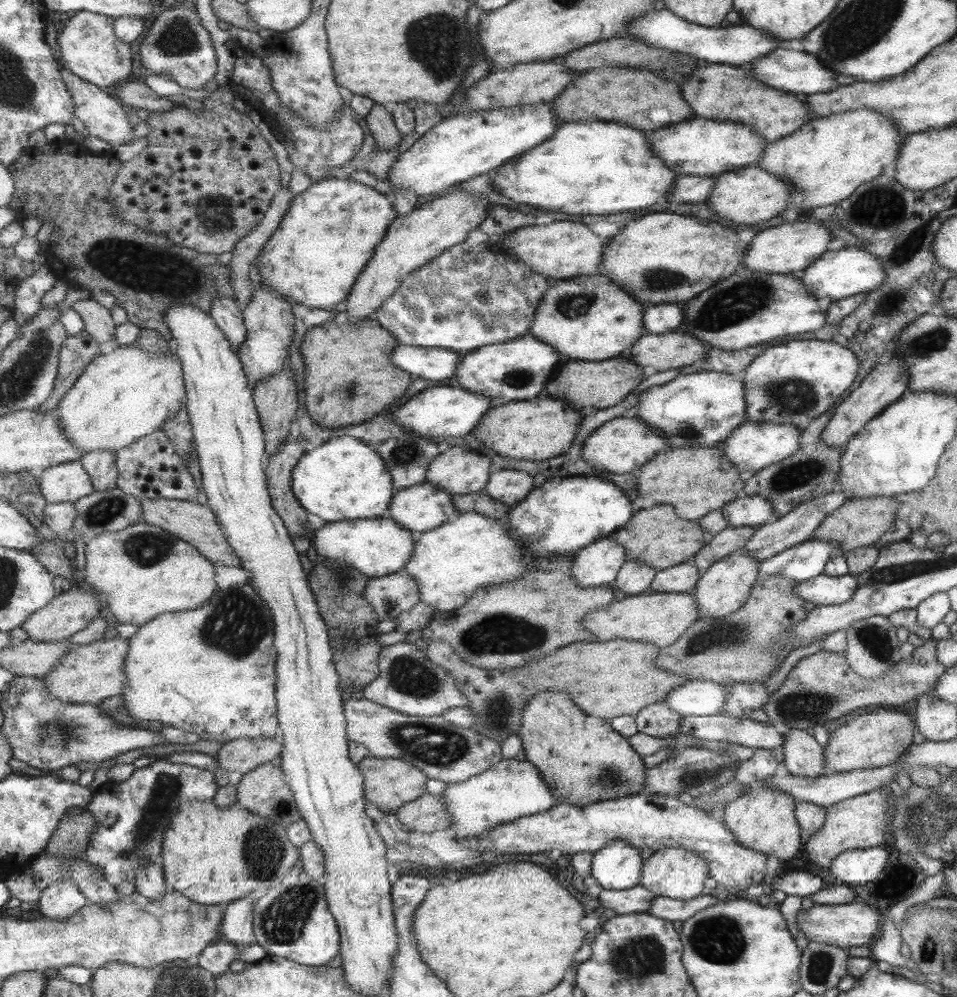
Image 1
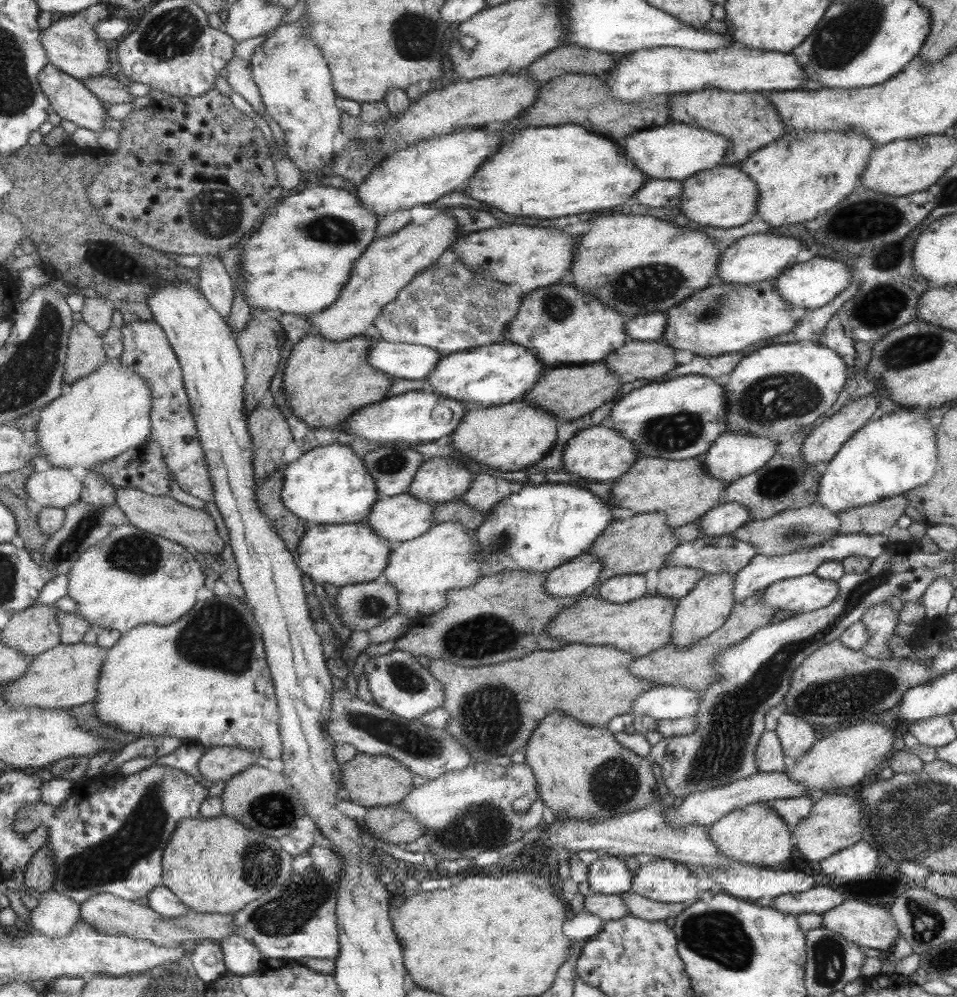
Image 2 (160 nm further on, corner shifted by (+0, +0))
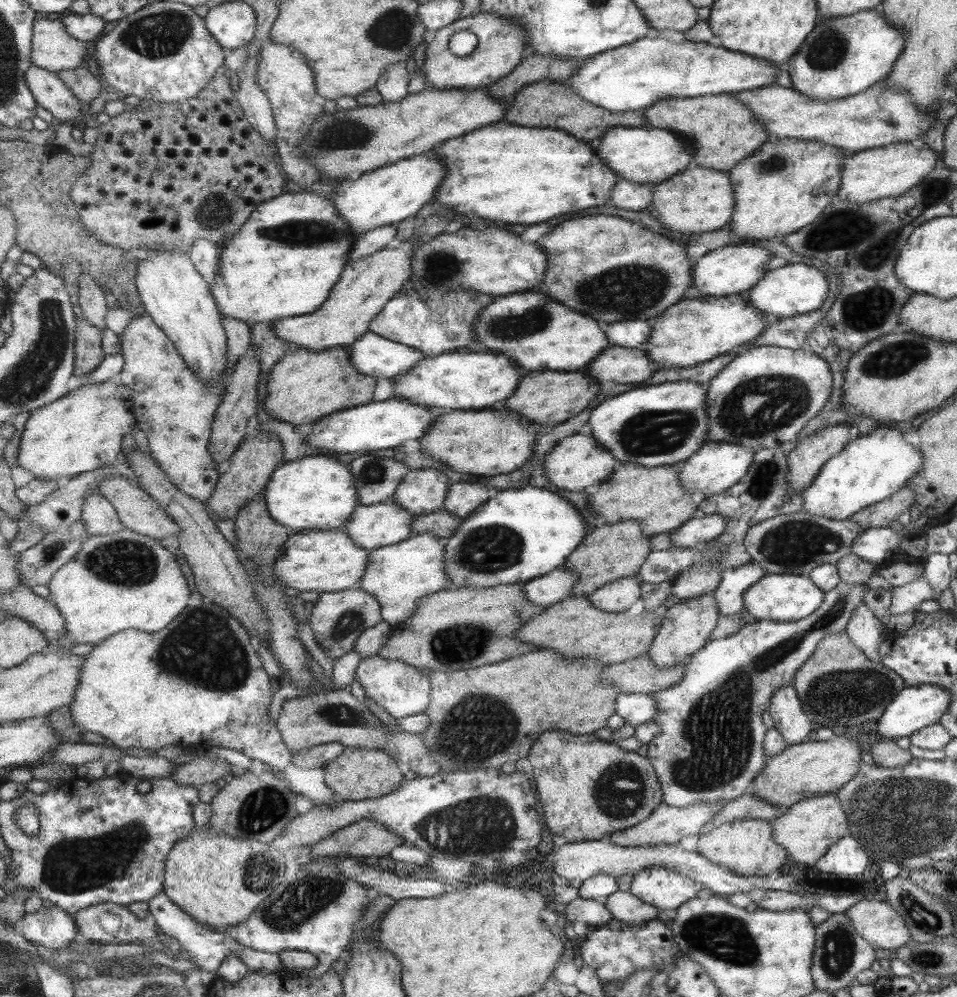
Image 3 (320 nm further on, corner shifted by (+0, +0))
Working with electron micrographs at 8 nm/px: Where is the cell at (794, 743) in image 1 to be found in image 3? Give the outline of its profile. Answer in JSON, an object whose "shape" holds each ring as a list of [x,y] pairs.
{"shape":[[[791,685],[783,686],[771,696],[767,711],[772,718],[772,727],[779,731],[782,740],[789,746],[803,743],[813,728],[812,721],[802,708],[802,701]]]}

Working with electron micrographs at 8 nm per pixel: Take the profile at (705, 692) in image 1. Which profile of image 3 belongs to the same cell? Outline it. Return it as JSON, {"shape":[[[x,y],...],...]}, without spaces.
{"shape":[[[619,693],[615,702],[615,712],[624,720],[625,725],[637,726],[652,720],[657,712],[650,694]]]}

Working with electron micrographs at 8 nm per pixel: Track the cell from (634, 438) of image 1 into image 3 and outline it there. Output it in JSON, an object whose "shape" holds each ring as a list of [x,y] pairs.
{"shape":[[[582,431],[562,438],[547,455],[544,469],[557,489],[581,492],[583,488],[587,491],[593,490],[601,482],[605,482],[615,466],[617,466],[617,461],[613,453],[603,448],[598,440],[590,436],[590,433]]]}

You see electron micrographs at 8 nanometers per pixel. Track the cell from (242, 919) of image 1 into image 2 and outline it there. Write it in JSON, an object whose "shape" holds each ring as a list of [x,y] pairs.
{"shape":[[[230,936],[221,942],[228,971],[237,976],[249,976],[258,970],[264,956],[252,942],[240,936]]]}

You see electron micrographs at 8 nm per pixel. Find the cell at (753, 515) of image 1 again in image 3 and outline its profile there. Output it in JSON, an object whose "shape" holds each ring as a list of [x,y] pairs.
{"shape":[[[720,514],[693,516],[670,534],[670,547],[691,548],[697,543],[708,543],[725,528],[726,517]]]}

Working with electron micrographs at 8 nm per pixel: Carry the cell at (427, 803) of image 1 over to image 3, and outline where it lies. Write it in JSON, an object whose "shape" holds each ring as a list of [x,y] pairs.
{"shape":[[[362,820],[343,827],[320,843],[312,845],[311,855],[336,858],[344,852],[352,858],[365,858],[371,855],[384,857],[393,848],[404,843],[406,842],[402,836],[395,834],[386,826],[372,820]]]}

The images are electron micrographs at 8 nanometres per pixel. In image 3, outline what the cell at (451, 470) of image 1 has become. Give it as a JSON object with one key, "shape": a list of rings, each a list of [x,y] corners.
{"shape":[[[422,468],[409,471],[394,494],[394,503],[414,516],[433,514],[445,508],[449,480],[443,471]]]}

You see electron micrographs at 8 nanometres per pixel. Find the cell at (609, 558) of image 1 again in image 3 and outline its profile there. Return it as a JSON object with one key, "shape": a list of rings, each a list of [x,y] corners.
{"shape":[[[557,567],[545,576],[534,578],[525,583],[526,597],[533,603],[543,608],[551,607],[563,597],[569,596],[573,584],[576,583],[576,574]]]}

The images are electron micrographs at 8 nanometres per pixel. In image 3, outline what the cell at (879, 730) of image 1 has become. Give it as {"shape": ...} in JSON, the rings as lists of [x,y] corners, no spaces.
{"shape":[[[841,732],[827,741],[814,741],[787,746],[777,756],[766,759],[765,767],[758,772],[751,782],[748,794],[762,798],[773,806],[788,807],[801,799],[835,793],[849,782],[862,764],[862,752],[858,739],[843,737]]]}

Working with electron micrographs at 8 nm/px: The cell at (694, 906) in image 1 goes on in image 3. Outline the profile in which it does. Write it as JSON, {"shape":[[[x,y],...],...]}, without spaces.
{"shape":[[[616,891],[607,896],[602,905],[609,911],[613,919],[624,923],[642,925],[657,918],[657,908],[654,905],[647,904],[634,894],[627,894],[627,892]]]}

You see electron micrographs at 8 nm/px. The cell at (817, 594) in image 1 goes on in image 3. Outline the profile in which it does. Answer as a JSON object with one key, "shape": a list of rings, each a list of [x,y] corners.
{"shape":[[[765,574],[743,591],[743,610],[756,621],[769,620],[792,622],[810,616],[818,610],[824,599],[825,592],[819,589],[809,576],[794,574]]]}

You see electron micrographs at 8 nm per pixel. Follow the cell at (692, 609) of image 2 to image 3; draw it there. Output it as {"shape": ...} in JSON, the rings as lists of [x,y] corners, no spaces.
{"shape":[[[714,593],[696,596],[695,598],[673,600],[665,610],[662,625],[655,634],[654,642],[647,652],[657,669],[675,667],[700,651],[709,641],[711,632],[717,627],[719,616],[718,602]]]}

